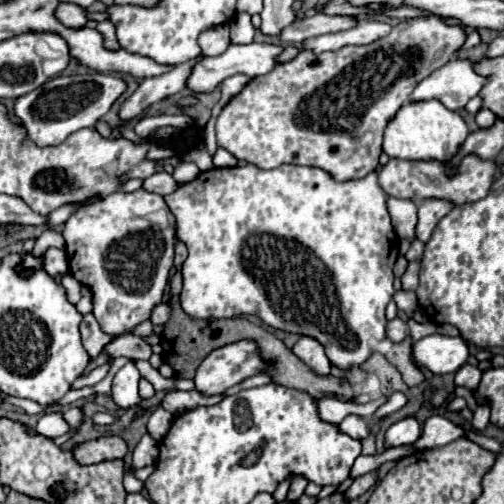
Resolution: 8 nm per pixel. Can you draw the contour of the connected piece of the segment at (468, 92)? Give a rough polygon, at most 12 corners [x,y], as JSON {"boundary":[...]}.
{"boundary":[[451,60],[409,102],[463,108],[487,80],[469,60]]}

